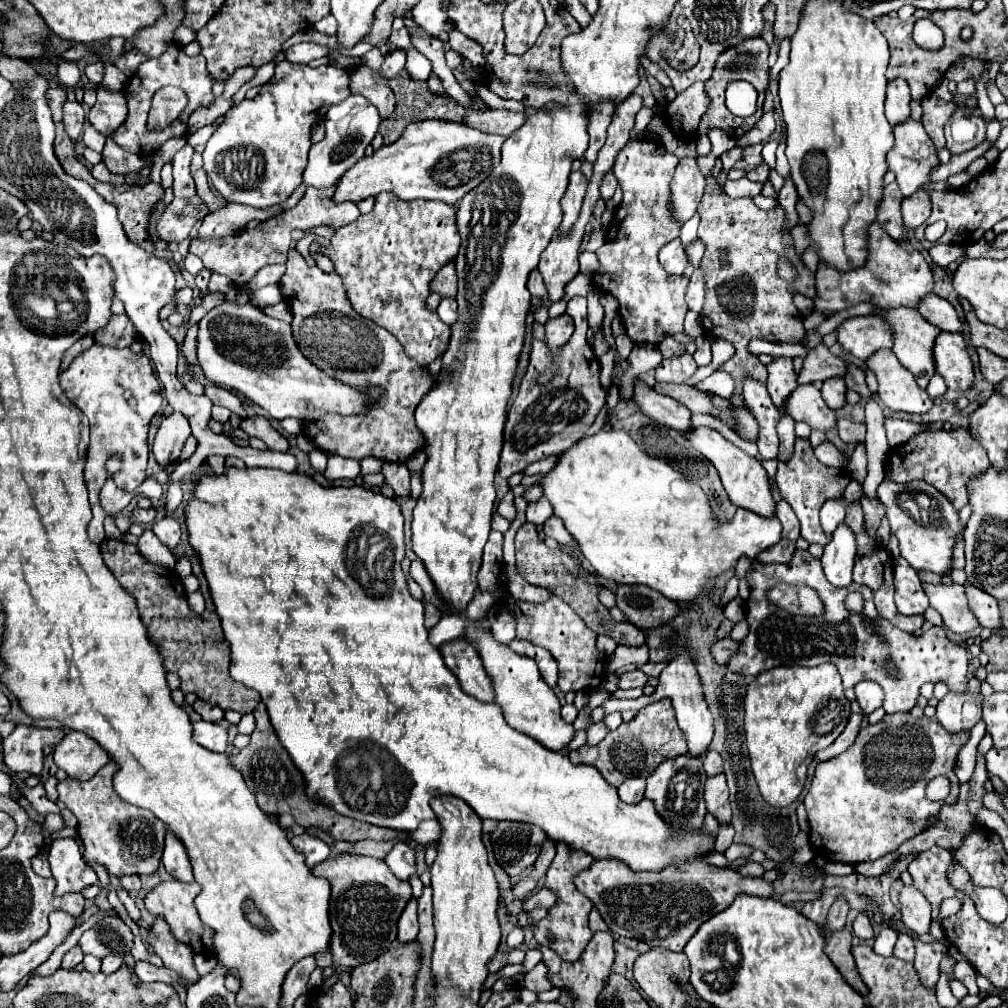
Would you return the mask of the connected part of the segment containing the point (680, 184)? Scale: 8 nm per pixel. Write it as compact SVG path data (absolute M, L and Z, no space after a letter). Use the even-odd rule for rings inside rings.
M681 159L671 183L673 217L679 223L685 223L695 215L705 191L705 179L707 177L701 175L697 159Z

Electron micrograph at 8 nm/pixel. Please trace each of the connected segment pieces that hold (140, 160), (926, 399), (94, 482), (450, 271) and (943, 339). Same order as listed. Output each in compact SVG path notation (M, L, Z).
M111 135L107 137L105 149L103 149L103 163L107 165L109 173L123 175L123 177L127 177L129 173L139 173L143 167L149 167L149 169L153 167L152 157L123 151L119 145L113 143Z
M881 349L871 355L867 367L877 375L879 399L893 411L905 413L927 413L933 407L933 399L915 383L911 371L907 371L895 357L893 351Z
M93 345L73 359L67 371L59 377L63 393L89 417L91 423L91 443L85 463L85 485L89 491L89 503L93 519L89 521L87 533L91 543L101 543L105 539L103 519L107 513L99 505L99 491L107 481L105 461L111 453L123 457L123 469L115 475L115 485L123 491L135 491L145 481L147 467L147 429L151 419L161 407L161 385L153 373L149 359L143 353L133 353L131 349L115 349Z
M455 263L445 265L435 279L431 281L431 293L439 293L441 297L455 297L457 295L457 271L455 271Z
M943 331L933 347L937 373L945 379L949 389L967 391L973 387L973 363L967 353L965 339L959 333Z

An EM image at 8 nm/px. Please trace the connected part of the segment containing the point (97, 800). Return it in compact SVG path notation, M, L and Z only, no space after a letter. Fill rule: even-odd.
M109 761L93 779L73 781L65 779L59 783L59 801L79 819L79 837L83 841L83 857L107 867L111 875L151 875L161 865L165 823L151 811L133 807L119 799L113 789L113 775L119 769L117 763Z

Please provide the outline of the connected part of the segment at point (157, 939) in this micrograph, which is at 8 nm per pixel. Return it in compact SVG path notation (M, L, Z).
M157 917L147 943L153 947L153 951L163 959L163 965L177 971L185 979L185 987L199 981L197 969L193 965L193 951L181 941L175 941L171 935L171 929L167 927L167 921L163 917Z

